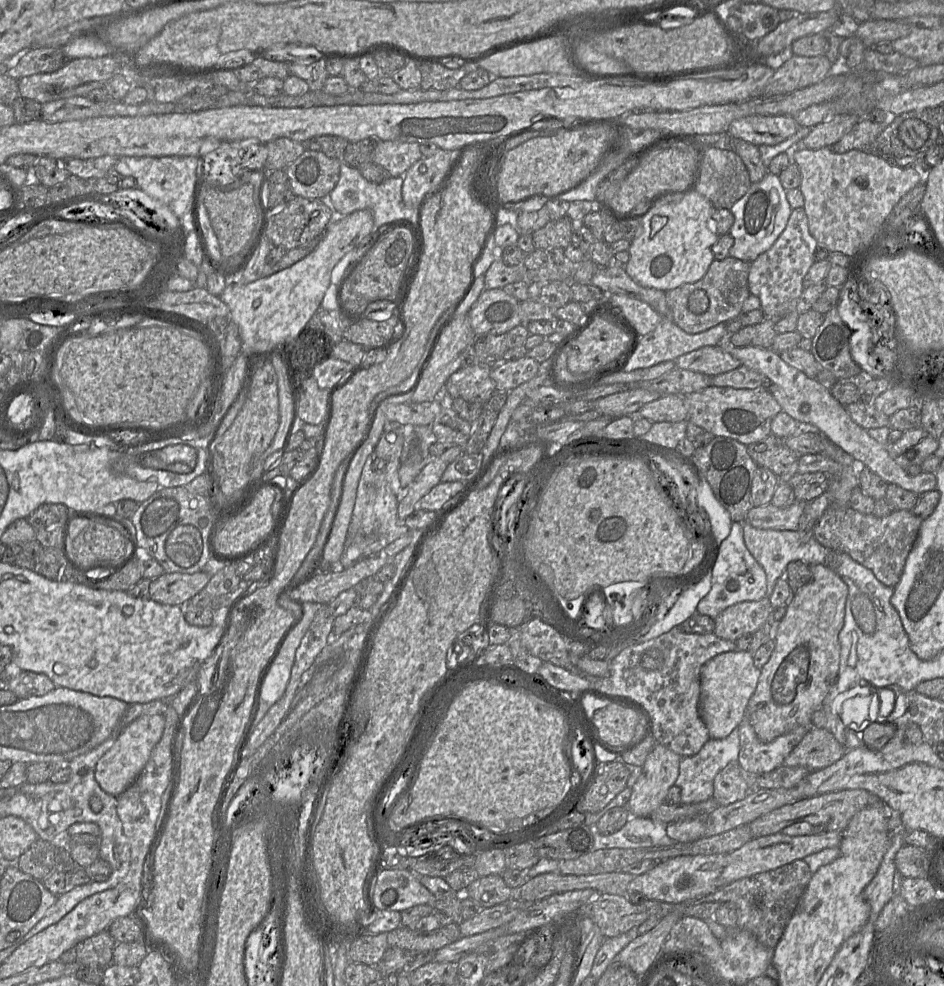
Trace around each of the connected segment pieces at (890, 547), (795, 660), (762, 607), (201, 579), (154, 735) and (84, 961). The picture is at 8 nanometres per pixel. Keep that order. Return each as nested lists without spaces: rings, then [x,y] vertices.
[[[831,504],[816,524],[814,538],[831,551],[848,554],[856,562],[870,569],[881,583],[894,588],[900,581],[922,521],[908,510],[895,510],[879,518],[874,514],[862,514],[851,507]]]
[[[823,564],[810,565],[810,570],[810,581],[793,593],[786,606],[786,613],[775,630],[774,651],[769,661],[760,669],[757,687],[747,705],[747,714],[755,733],[765,743],[799,726],[811,725],[813,713],[821,708],[838,675],[838,636],[844,624],[848,587],[835,571]]]
[[[770,599],[744,601],[723,610],[715,619],[713,634],[717,637],[736,641],[743,635],[753,634],[768,620],[774,608]]]
[[[205,571],[193,574],[163,573],[151,580],[149,598],[164,605],[184,606],[206,587],[210,579]]]
[[[143,715],[125,727],[117,727],[117,737],[112,747],[98,760],[95,768],[96,781],[105,792],[117,797],[134,783],[145,767],[152,749],[161,739],[164,726],[163,715]]]
[[[108,930],[79,942],[74,948],[76,963],[88,968],[105,968],[113,961],[115,941]]]

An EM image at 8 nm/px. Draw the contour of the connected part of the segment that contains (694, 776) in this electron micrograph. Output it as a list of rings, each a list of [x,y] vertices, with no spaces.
[[[739,729],[724,739],[710,738],[694,756],[683,757],[675,786],[681,790],[681,803],[694,804],[708,800],[714,791],[714,778],[730,763],[738,763]]]

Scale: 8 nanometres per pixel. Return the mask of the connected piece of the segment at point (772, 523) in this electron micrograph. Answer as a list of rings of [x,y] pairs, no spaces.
[[[800,501],[785,508],[776,507],[771,503],[752,507],[747,513],[745,521],[759,529],[796,531],[804,507],[805,504]]]

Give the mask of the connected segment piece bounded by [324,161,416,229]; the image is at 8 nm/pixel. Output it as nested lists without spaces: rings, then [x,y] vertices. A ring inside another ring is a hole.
[[[341,161],[339,181],[324,200],[327,200],[336,217],[345,217],[357,210],[369,210],[373,215],[375,229],[382,229],[395,222],[415,220],[416,208],[404,204],[402,187],[403,176],[389,176],[382,183],[374,183],[366,180],[358,168]]]

